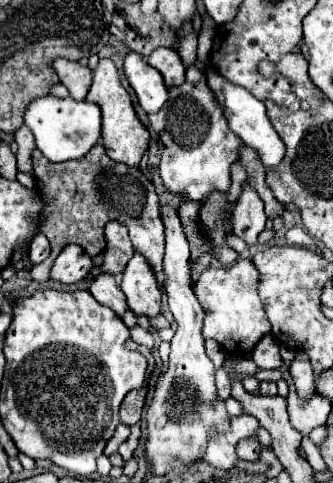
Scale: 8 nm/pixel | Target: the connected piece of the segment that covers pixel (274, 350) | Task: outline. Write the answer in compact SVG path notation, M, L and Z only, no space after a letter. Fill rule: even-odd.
M272 335L265 336L256 345L252 360L259 368L279 368L283 363L280 356L280 343Z

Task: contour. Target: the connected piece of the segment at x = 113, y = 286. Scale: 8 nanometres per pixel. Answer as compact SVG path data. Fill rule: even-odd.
M98 274L94 280L92 280L92 286L90 286L90 292L96 296L96 300L104 306L110 306L116 314L122 314L128 310L126 306L126 298L124 298L124 292L120 290L120 286L116 284L114 276L112 274Z

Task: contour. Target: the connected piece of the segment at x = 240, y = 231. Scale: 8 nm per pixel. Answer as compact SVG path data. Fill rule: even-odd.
M250 184L242 190L240 200L232 210L232 230L246 242L246 246L254 246L258 242L258 234L266 228L266 220L264 202Z

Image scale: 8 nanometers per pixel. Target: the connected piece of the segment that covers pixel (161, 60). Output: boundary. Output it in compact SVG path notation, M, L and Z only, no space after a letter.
M172 48L154 50L152 56L148 58L148 64L154 66L156 70L160 70L168 88L170 86L180 86L184 82L186 66L184 66L184 62L182 62L182 58L176 50L172 50Z

